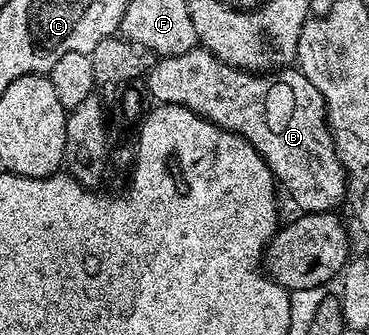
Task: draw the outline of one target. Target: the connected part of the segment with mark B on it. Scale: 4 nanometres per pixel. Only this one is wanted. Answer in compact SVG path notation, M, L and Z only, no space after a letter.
M198 47L191 51L183 51L183 55L171 55L154 60L147 70L143 85L149 88L154 102L162 105L182 105L198 113L200 117L226 129L237 133L259 151L259 155L268 163L278 182L285 184L287 192L293 196L298 210L307 213L328 213L336 210L337 204L345 197L345 176L347 170L341 164L337 155L337 148L333 145L333 135L329 128L325 112L325 97L302 75L300 68L286 67L276 71L250 71L236 69L226 61L220 61L212 51Z

